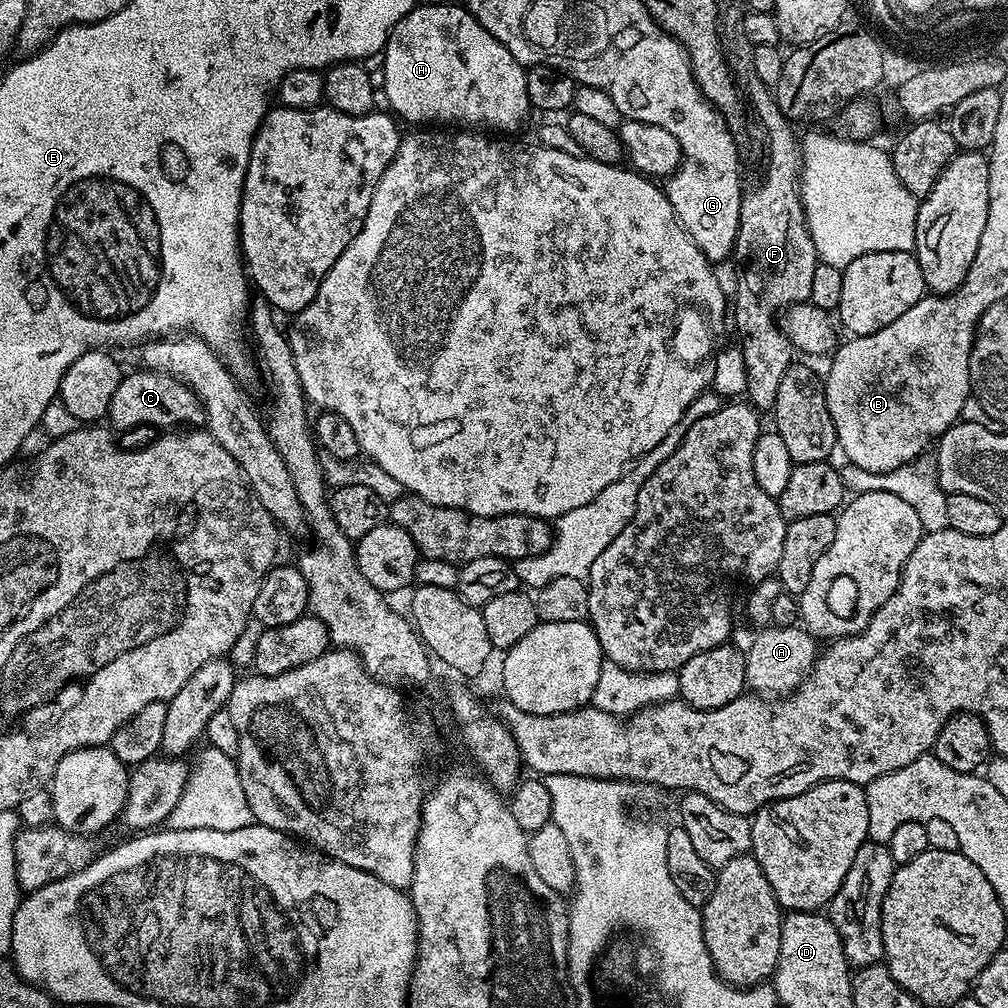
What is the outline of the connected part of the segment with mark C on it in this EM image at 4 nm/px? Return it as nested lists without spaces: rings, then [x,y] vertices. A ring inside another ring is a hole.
[[[151,370],[139,371],[132,372],[129,376],[127,373],[121,379],[118,390],[114,390],[114,398],[110,398],[106,420],[113,429],[140,428],[143,424],[149,424],[152,428],[164,428],[160,430],[176,430],[179,429],[176,428],[179,424],[188,424],[184,426],[200,426],[204,424],[204,407],[200,399],[192,393],[191,388],[187,388],[182,381],[176,380],[173,376],[168,376],[164,372],[153,372]]]

